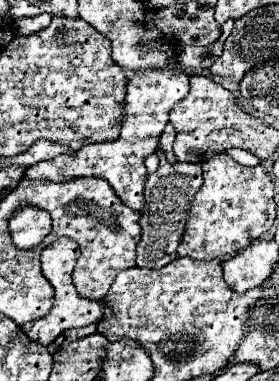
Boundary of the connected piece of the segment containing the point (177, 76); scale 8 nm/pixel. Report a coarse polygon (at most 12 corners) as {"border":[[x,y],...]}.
{"border":[[168,64],[136,72],[114,142],[82,146],[26,170],[30,180],[106,180],[132,210],[144,206],[144,156],[158,146],[188,74]]}

